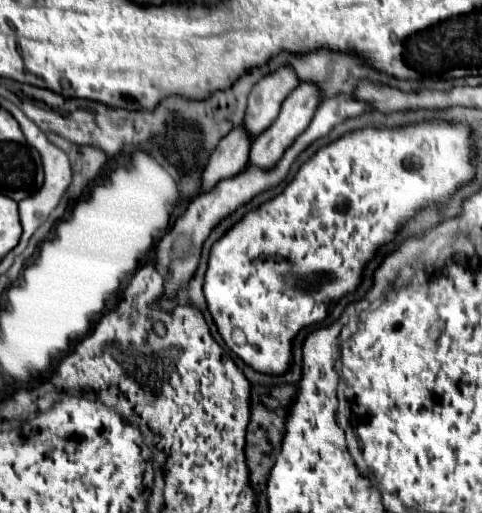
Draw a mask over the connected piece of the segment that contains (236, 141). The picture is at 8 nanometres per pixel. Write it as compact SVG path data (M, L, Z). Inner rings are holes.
M241 126L229 132L213 150L211 166L207 162L207 166L203 168L201 192L211 192L221 180L227 180L243 172L249 160L249 146L251 146L249 134Z

